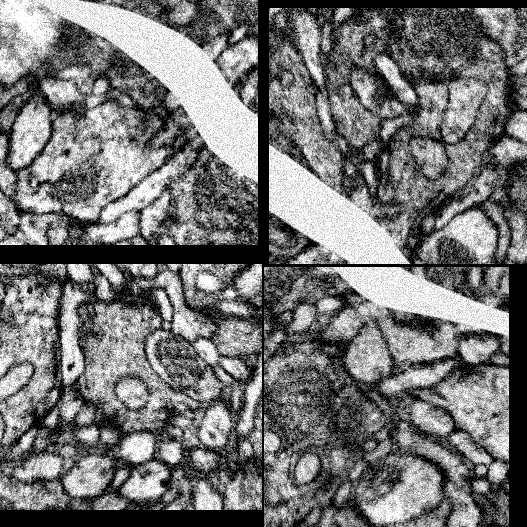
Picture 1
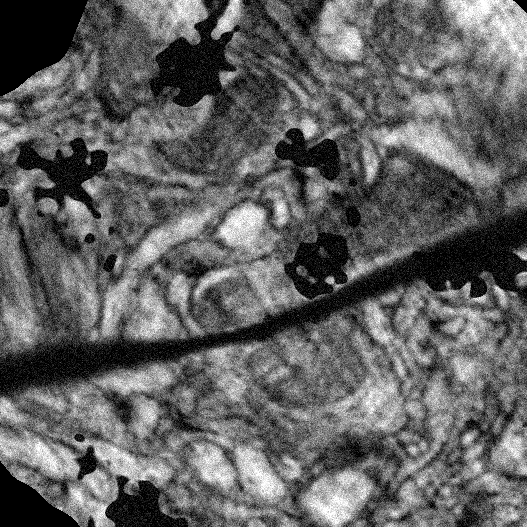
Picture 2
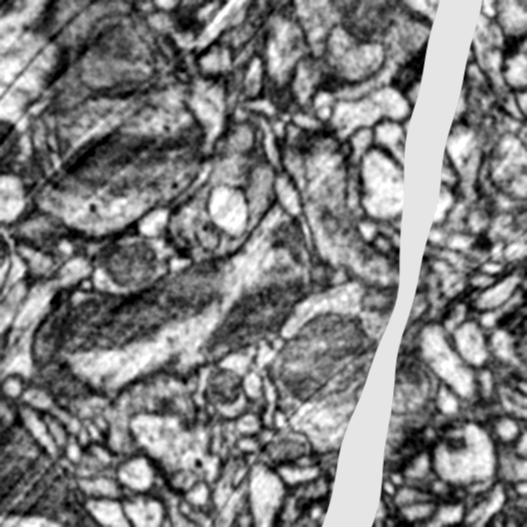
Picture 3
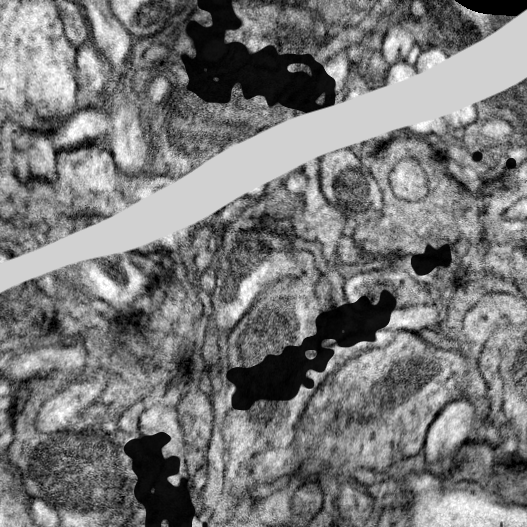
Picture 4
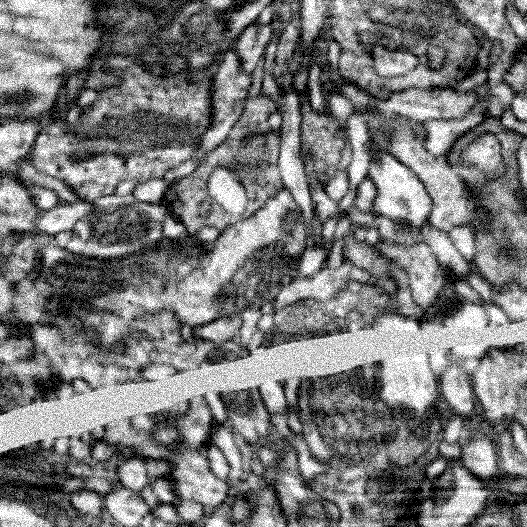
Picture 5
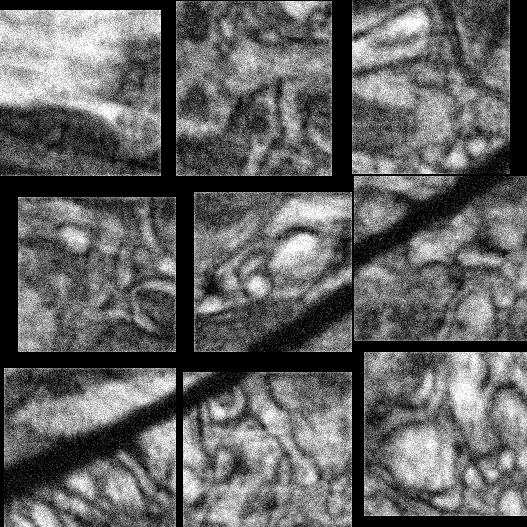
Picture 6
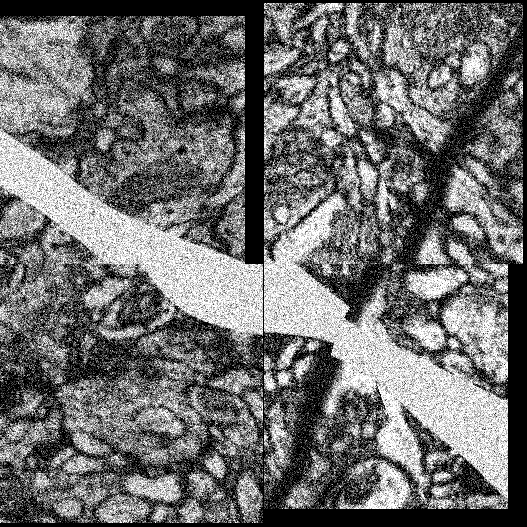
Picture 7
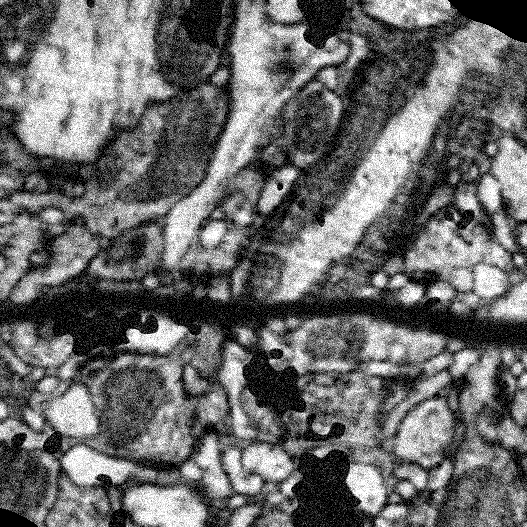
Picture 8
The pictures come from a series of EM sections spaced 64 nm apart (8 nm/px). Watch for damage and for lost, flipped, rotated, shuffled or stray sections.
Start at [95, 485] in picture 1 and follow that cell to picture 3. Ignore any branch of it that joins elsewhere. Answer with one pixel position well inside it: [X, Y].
[146, 513]

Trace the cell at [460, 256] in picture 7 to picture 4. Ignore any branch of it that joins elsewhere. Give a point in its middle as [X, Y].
[42, 160]

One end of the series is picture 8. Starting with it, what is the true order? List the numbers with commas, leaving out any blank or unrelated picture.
8, 6, 2, 3, 5, 7, 4, 1

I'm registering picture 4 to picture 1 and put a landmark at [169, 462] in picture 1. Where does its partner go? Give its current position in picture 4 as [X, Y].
[380, 55]

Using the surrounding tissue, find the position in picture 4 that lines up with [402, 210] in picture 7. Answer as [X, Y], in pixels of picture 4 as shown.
[168, 282]

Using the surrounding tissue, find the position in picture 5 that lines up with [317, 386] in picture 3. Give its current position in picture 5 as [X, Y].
[351, 440]

